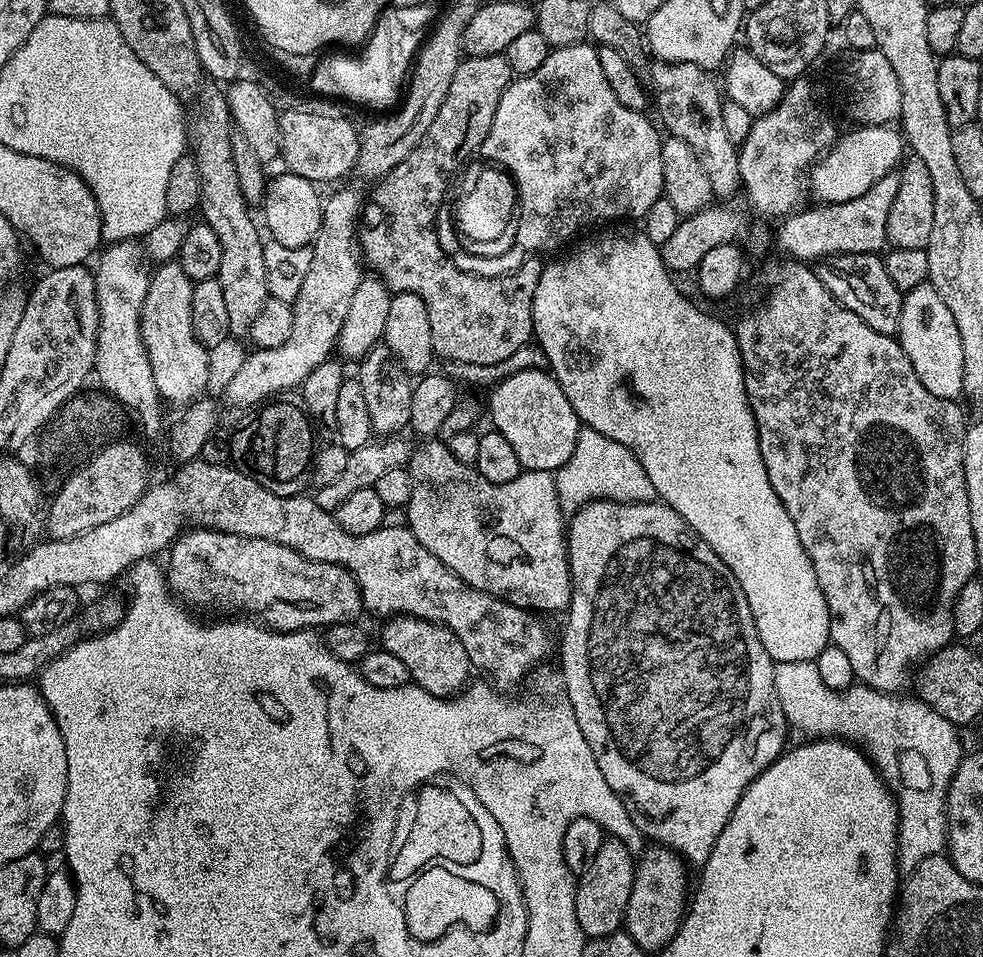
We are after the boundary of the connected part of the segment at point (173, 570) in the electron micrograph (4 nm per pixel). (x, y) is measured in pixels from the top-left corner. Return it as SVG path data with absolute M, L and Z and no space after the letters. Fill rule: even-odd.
M193 527L177 536L167 556L172 595L192 610L213 608L216 614L247 614L275 631L298 632L355 621L364 607L358 582L348 569L307 560L278 542Z

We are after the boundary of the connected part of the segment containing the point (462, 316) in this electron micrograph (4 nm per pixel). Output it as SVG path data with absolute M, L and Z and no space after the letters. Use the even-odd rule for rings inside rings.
M504 55L499 56L468 56L461 59L458 70L454 70L454 78L450 82L450 90L446 94L446 102L442 102L442 107L438 110L438 118L434 118L434 122L430 122L430 130L426 130L426 134L422 138L422 142L418 142L418 146L404 161L398 165L387 176L379 181L380 184L376 188L376 193L372 197L367 197L366 203L363 205L362 211L358 217L358 239L360 241L360 250L362 260L365 265L368 264L373 273L379 276L393 293L409 292L410 294L418 294L418 298L422 298L422 302L426 302L426 310L430 310L430 330L432 331L432 351L437 357L440 356L444 360L453 360L453 365L462 363L496 363L502 362L503 359L517 353L523 347L530 344L533 339L532 335L532 311L534 310L534 290L538 290L538 278L540 277L541 261L536 258L527 258L513 272L507 273L500 277L482 277L473 273L463 272L453 262L452 257L445 252L443 245L439 242L439 234L437 232L436 217L439 214L439 208L445 203L444 195L448 192L448 176L452 176L460 168L460 163L467 158L471 152L475 153L479 149L480 144L486 138L486 134L490 134L490 122L494 122L494 110L498 110L498 102L502 98L502 94L506 91L509 84L512 83L514 74L510 70L510 62Z

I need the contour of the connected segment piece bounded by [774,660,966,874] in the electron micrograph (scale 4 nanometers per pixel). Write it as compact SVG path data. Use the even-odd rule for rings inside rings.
M815 660L774 663L774 690L789 729L795 735L797 732L801 741L811 742L825 738L846 740L849 744L859 746L872 761L884 779L884 785L896 798L896 809L900 815L896 835L896 867L901 873L913 872L918 862L927 856L938 856L945 851L948 842L948 791L950 782L966 755L966 748L960 745L960 736L956 733L959 732L957 725L942 718L938 710L919 698L907 700L907 695L879 692L859 682L842 689L826 686L826 682L822 682L822 674L818 674Z

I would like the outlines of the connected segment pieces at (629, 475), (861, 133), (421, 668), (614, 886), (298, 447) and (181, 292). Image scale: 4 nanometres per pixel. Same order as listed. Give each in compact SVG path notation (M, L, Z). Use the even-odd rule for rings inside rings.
M581 427L574 454L570 454L562 467L555 469L554 475L561 509L568 514L575 514L592 500L651 504L657 499L654 482L650 482L646 470L642 470L642 462L638 462L622 442L614 442L593 428Z
M892 124L856 126L853 132L845 136L843 133L812 165L806 176L810 196L812 192L816 199L813 201L820 204L841 204L850 202L850 198L862 198L862 194L866 194L866 190L870 190L878 178L886 178L886 174L897 171L898 165L905 159L904 152L906 156L906 145L899 127Z
M393 616L383 621L379 647L400 659L410 670L411 683L435 696L451 698L464 691L469 683L468 672L473 671L466 646L458 642L458 634L439 624L432 624L417 616Z
M605 838L598 854L594 854L592 863L584 867L576 881L576 897L574 898L574 910L578 914L578 926L585 937L609 936L621 931L626 914L626 906L630 902L630 890L634 886L634 874L636 873L636 860L633 849L627 843L615 838Z
M299 390L279 392L255 405L245 416L248 417L230 435L231 463L274 494L301 495L307 489L304 487L309 487L317 447L303 394Z
M179 259L156 264L141 312L142 342L150 358L150 370L154 370L154 386L158 386L161 397L169 405L191 405L193 400L201 399L205 395L204 387L208 384L210 352L202 342L198 342L194 334L193 283L186 270L182 270Z

